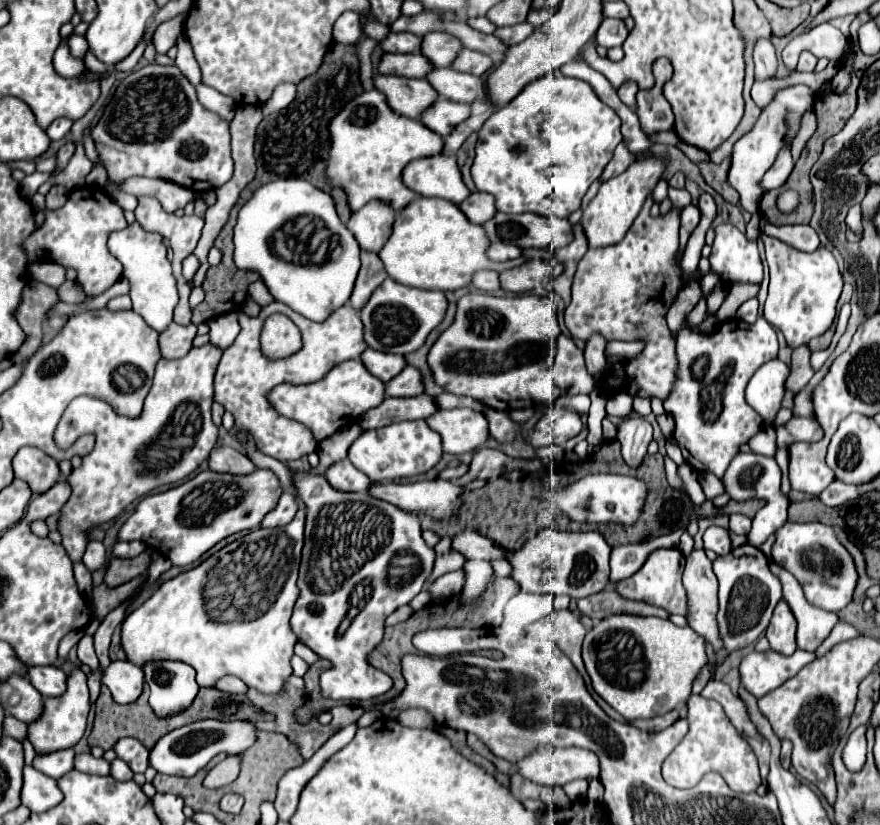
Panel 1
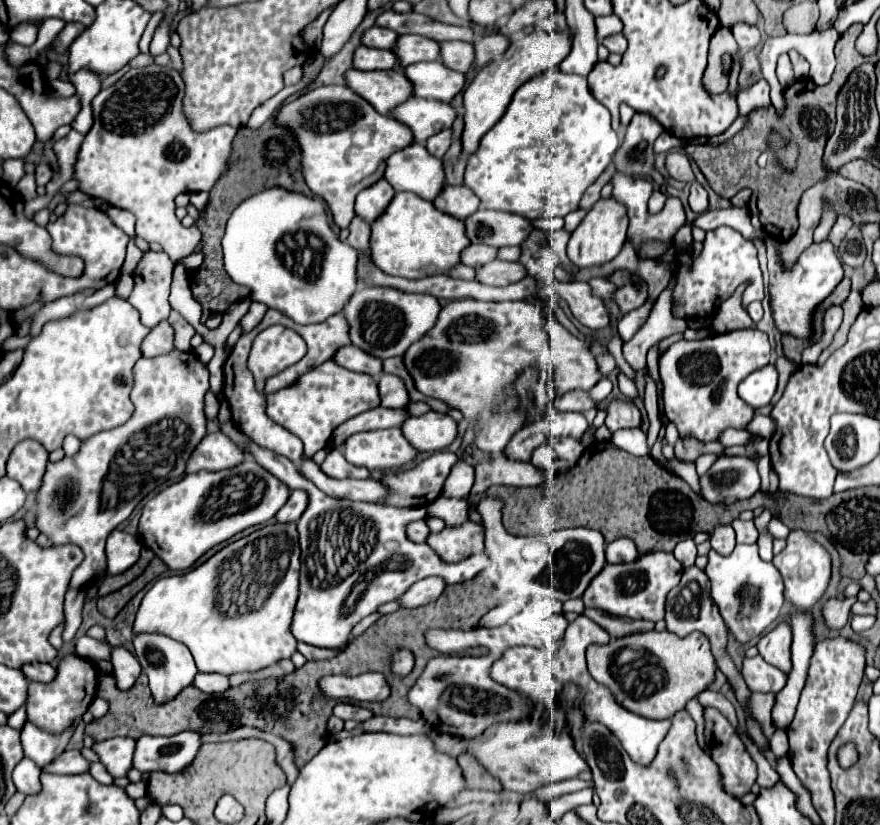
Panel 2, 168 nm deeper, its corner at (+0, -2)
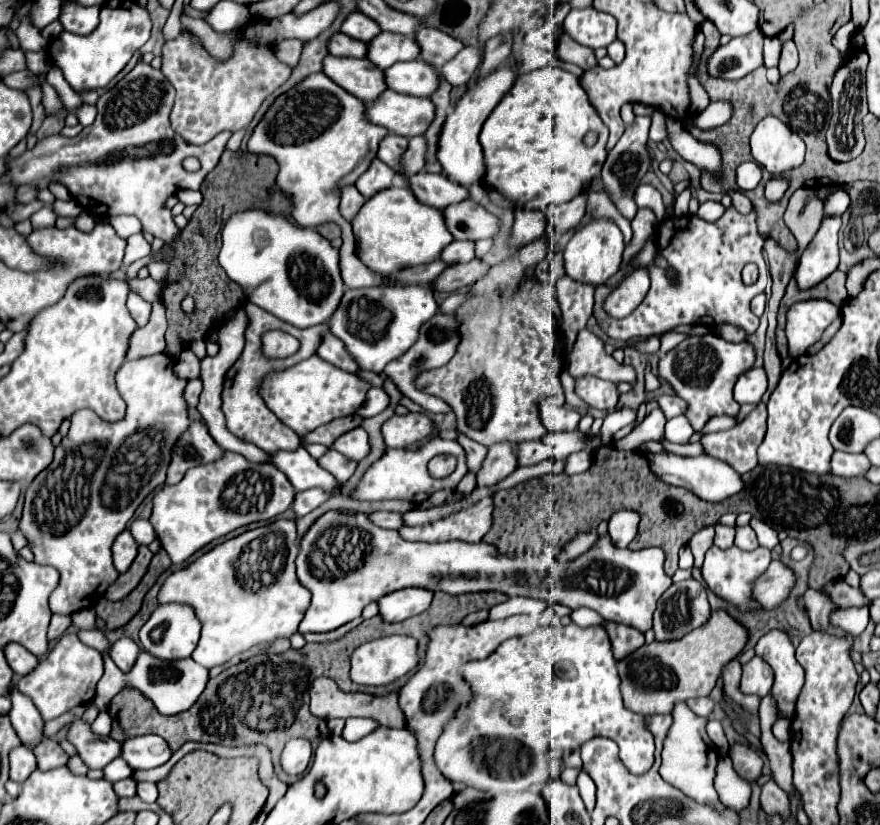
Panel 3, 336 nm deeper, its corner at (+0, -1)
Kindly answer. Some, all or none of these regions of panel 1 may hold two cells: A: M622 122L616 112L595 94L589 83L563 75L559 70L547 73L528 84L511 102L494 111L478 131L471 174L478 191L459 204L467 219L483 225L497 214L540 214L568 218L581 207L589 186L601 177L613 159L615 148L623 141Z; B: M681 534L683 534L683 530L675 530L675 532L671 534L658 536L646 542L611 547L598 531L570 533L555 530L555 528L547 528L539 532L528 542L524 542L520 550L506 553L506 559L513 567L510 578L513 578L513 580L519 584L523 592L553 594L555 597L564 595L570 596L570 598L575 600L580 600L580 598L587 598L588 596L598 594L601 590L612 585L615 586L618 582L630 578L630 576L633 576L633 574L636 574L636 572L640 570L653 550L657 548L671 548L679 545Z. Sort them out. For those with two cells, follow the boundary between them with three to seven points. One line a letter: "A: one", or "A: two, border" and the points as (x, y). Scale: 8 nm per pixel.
A: two, border (478, 191), (488, 192), (494, 198), (495, 206), (498, 210)
B: two, border (612, 547), (609, 557), (609, 582), (611, 585)

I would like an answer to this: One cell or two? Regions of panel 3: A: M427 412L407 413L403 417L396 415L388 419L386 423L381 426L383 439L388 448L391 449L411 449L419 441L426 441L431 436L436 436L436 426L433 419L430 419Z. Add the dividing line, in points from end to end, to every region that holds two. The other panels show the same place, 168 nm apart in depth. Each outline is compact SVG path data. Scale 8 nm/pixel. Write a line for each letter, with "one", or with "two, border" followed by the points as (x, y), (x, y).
A: one

